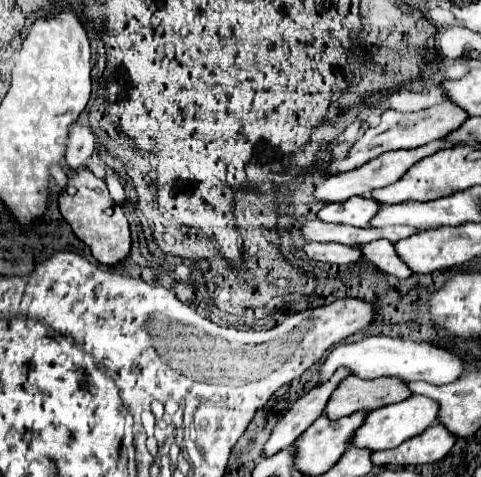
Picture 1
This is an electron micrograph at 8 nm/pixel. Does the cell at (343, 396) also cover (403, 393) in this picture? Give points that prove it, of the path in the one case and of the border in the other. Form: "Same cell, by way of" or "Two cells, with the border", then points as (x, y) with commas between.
Same cell, by way of (367, 389)

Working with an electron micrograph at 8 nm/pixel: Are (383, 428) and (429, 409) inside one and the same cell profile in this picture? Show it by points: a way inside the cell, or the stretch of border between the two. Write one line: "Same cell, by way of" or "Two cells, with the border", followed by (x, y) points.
Same cell, by way of (394, 423)

